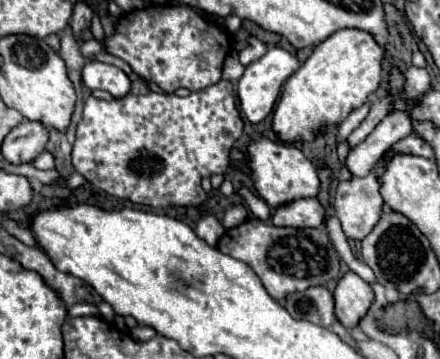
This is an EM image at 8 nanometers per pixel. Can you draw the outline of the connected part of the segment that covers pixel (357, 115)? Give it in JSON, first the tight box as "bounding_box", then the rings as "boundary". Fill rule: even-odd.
{"bounding_box":[338,103,370,141],"boundary":[[[370,103],[362,105],[360,109],[356,109],[356,111],[350,113],[350,117],[338,127],[338,141],[344,141],[344,139],[346,139],[362,121],[364,121],[364,117],[368,115],[368,109],[370,109]]]}

